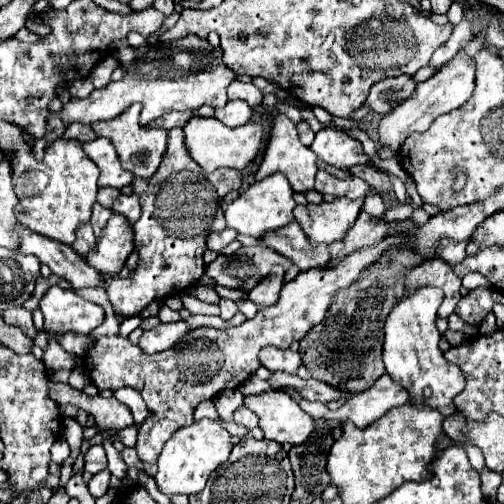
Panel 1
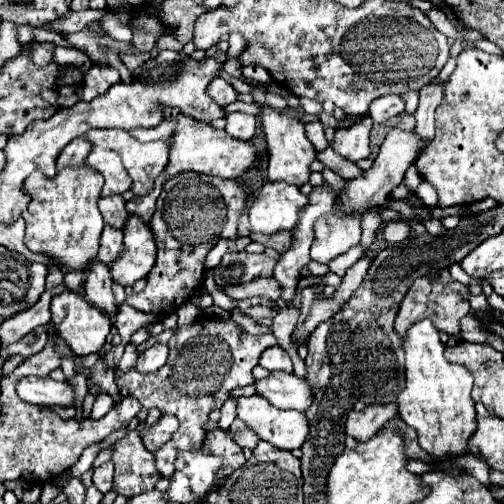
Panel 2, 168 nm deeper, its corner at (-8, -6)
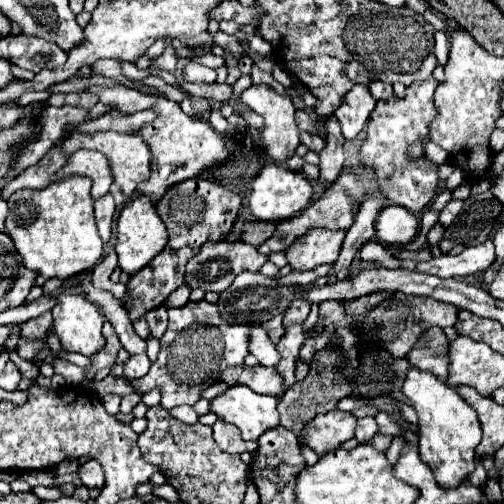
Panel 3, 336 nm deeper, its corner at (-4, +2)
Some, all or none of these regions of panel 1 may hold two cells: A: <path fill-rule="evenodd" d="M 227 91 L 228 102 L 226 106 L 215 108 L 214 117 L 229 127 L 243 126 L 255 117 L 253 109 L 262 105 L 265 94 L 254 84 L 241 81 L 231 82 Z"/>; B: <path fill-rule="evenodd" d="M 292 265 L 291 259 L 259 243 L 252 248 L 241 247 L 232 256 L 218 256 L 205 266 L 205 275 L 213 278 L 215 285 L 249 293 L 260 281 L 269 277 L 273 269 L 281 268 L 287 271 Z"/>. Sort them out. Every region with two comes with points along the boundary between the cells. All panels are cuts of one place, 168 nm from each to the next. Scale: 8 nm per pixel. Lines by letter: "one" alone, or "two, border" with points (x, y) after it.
A: two, border (228, 101), (230, 99), (242, 99), (252, 109)
B: one

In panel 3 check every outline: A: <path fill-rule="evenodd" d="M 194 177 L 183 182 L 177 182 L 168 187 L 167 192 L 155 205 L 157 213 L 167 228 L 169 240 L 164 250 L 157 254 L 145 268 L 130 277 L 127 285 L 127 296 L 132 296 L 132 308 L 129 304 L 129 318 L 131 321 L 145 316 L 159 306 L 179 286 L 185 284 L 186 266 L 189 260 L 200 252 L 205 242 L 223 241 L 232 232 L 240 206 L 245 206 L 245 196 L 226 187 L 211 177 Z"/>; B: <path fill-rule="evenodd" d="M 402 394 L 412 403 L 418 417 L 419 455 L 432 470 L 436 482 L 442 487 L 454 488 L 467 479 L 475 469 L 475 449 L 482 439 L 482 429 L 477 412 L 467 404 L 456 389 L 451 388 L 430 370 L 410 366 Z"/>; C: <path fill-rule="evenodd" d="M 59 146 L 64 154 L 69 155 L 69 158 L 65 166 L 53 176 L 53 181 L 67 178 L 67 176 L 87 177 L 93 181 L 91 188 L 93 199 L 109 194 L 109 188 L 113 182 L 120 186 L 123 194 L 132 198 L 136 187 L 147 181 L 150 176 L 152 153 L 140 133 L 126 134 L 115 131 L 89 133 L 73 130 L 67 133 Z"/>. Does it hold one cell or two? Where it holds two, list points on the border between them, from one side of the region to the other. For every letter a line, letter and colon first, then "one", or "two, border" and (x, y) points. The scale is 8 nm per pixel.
A: one
B: one
C: two, border (69, 155), (84, 147), (101, 151), (107, 157), (108, 166), (114, 181)

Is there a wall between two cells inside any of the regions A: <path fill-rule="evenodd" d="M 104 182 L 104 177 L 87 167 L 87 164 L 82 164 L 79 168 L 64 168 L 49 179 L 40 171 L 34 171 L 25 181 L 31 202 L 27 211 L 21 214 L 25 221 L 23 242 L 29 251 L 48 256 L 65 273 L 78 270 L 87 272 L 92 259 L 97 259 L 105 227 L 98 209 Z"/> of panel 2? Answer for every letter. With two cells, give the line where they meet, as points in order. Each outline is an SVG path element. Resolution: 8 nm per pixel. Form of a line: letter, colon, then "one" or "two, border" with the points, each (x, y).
A: one

